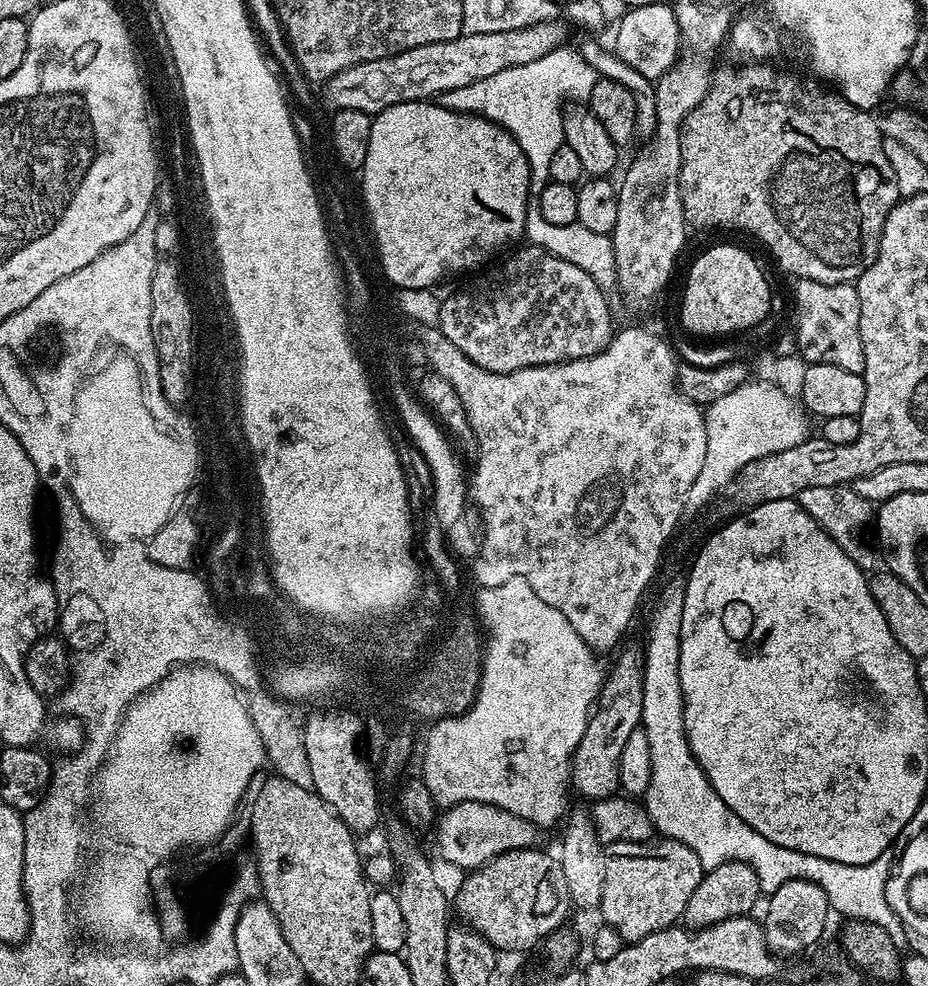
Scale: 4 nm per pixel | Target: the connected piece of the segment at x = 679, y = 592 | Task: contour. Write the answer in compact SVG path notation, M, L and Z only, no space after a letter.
M683 587L668 588L664 592L664 597L660 600L660 605L656 608L656 613L652 616L652 621L648 624L648 653L643 653L642 663L644 666L644 715L642 717L642 727L646 738L650 738L650 754L652 755L652 781L646 793L646 811L649 818L652 819L653 829L657 833L661 832L661 837L669 840L677 840L686 846L690 846L690 850L694 850L694 854L698 854L698 862L702 862L705 870L709 868L717 868L722 866L722 862L730 862L737 860L738 862L746 862L746 866L750 866L754 870L754 874L758 874L758 882L760 883L761 893L771 894L774 890L778 890L778 886L782 886L786 882L794 882L795 880L809 880L818 886L822 886L822 890L826 890L828 895L828 906L833 913L841 912L844 918L848 920L865 920L866 922L874 922L874 926L882 926L882 930L886 930L886 934L890 934L890 938L899 941L902 936L902 925L900 919L894 914L894 910L890 910L890 902L886 902L886 882L890 875L890 860L887 855L874 858L874 862L863 864L862 866L846 866L842 862L834 862L830 858L818 858L814 854L802 854L798 850L790 850L786 846L778 846L774 842L770 842L770 838L762 838L762 834L758 834L758 830L754 830L746 822L742 822L742 818L738 818L738 814L734 814L734 810L730 810L730 806L726 806L726 802L722 802L722 798L718 798L718 794L714 790L714 786L710 786L710 782L706 778L706 774L702 770L702 766L696 761L692 754L692 747L688 741L686 734L686 726L684 725L684 695L682 694L682 686L680 685L680 631L682 630L682 606L684 605Z

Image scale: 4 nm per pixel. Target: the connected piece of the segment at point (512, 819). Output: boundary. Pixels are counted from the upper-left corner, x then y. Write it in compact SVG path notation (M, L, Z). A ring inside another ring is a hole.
M467 800L447 807L444 812L435 819L432 848L440 859L463 870L477 869L506 851L531 848L539 843L540 829L536 824L522 814L510 814L495 804Z

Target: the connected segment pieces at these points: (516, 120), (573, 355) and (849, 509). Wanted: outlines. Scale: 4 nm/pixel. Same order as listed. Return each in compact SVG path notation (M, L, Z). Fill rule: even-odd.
M565 46L550 50L550 54L542 54L542 58L534 58L522 66L498 70L498 74L490 74L490 78L470 82L470 86L442 92L438 100L453 112L485 116L505 128L516 139L518 146L522 146L528 160L552 161L554 150L564 143L566 112L560 109L560 100L567 96L591 97L597 79L596 71L582 58L579 50Z
M525 247L506 257L497 268L489 267L489 272L473 284L458 289L453 296L445 295L440 306L439 332L450 338L462 354L491 372L513 372L590 358L602 351L614 335L605 289L586 270L544 248Z
M809 486L806 490L799 492L794 499L800 503L802 510L806 510L806 514L810 514L810 518L814 518L814 522L818 522L820 527L839 544L840 549L863 572L871 574L877 571L878 552L870 539L870 525L874 520L872 501L862 498L852 486L838 488L834 486ZM868 536L870 541L868 541ZM871 543L874 549L872 549Z

